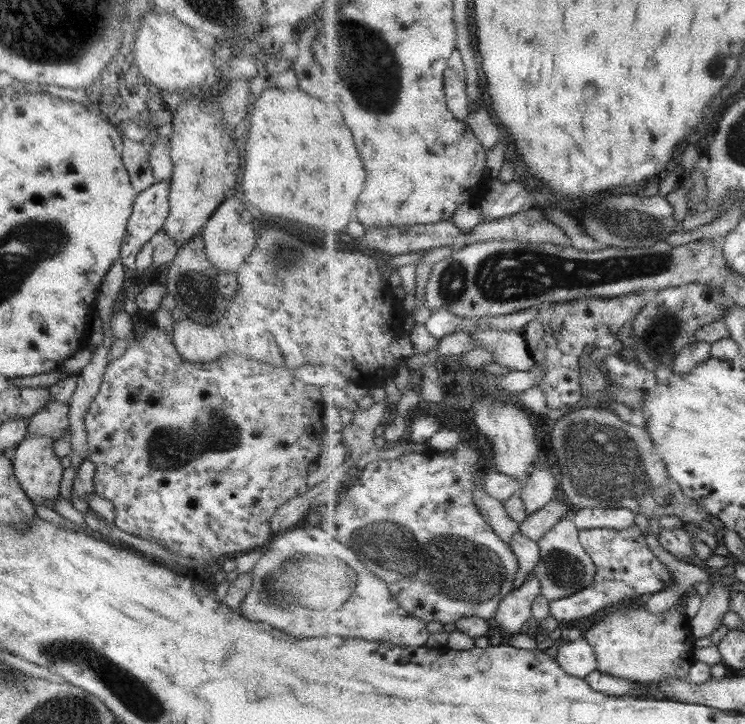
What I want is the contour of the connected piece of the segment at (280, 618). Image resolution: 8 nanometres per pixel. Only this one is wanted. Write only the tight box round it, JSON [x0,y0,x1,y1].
[240,519,430,647]

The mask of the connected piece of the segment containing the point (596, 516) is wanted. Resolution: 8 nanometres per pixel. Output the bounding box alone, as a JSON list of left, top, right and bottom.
[572,508,636,531]

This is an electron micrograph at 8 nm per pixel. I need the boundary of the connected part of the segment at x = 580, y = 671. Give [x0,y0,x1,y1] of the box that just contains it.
[556,636,599,679]

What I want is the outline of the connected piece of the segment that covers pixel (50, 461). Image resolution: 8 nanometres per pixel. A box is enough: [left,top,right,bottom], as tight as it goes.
[13,435,65,508]

